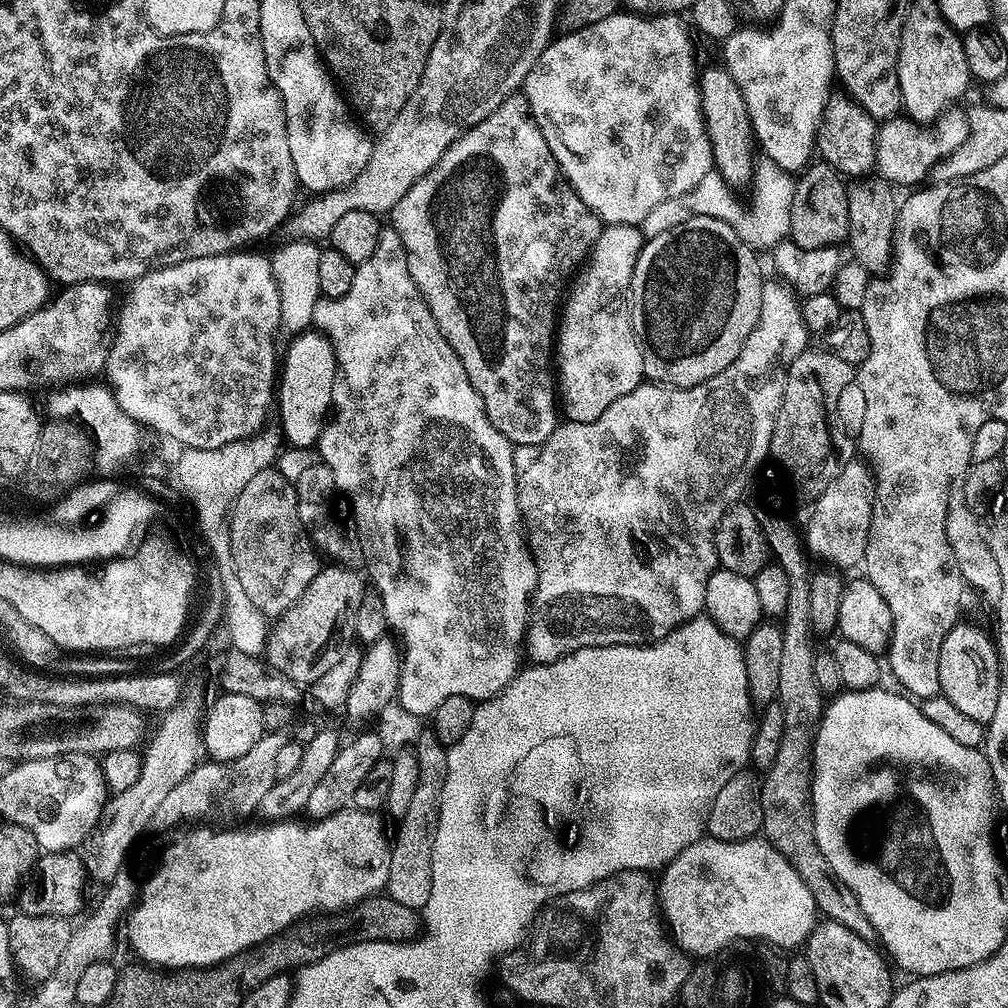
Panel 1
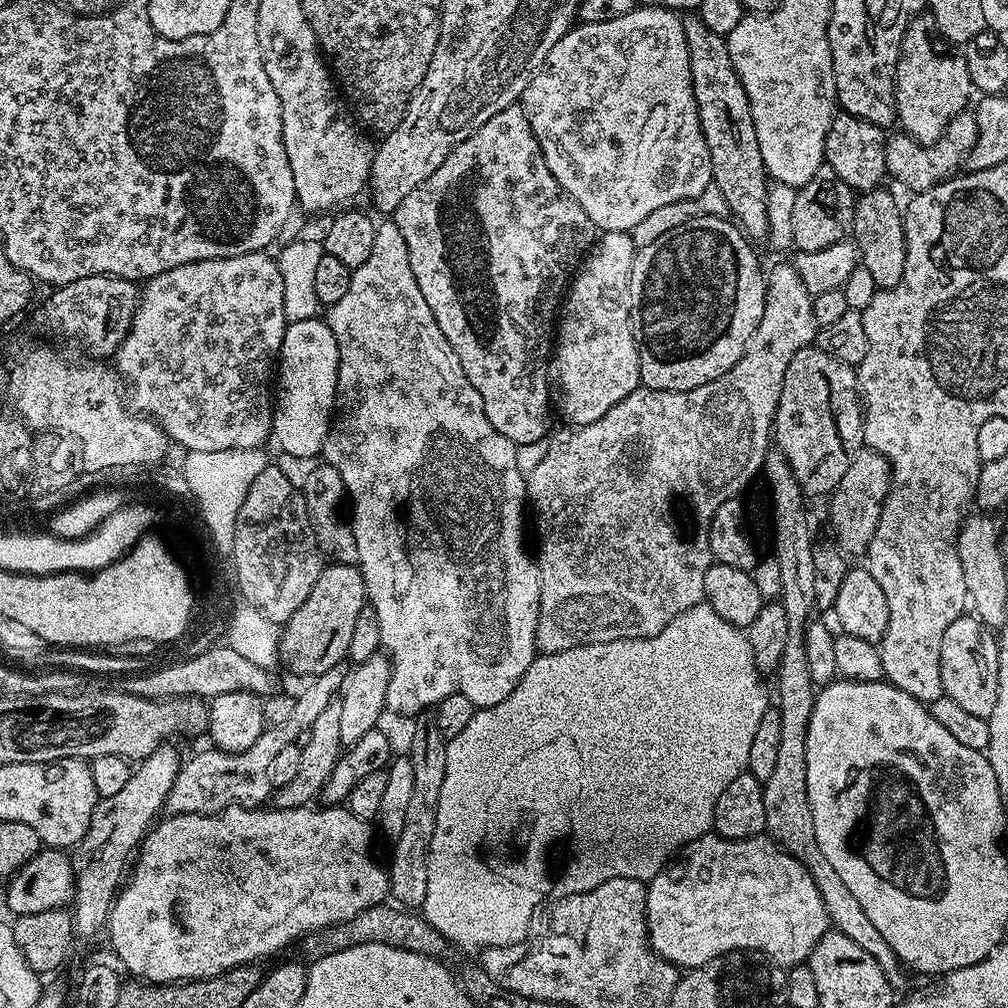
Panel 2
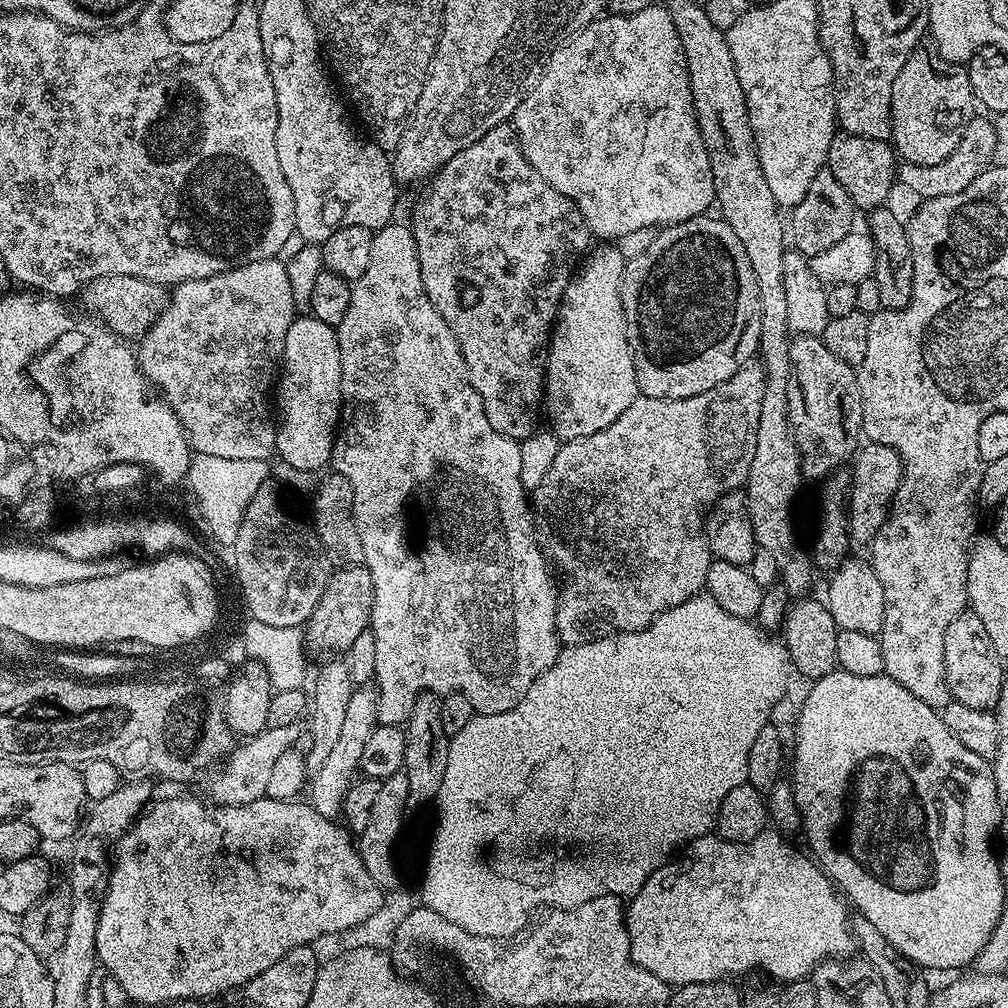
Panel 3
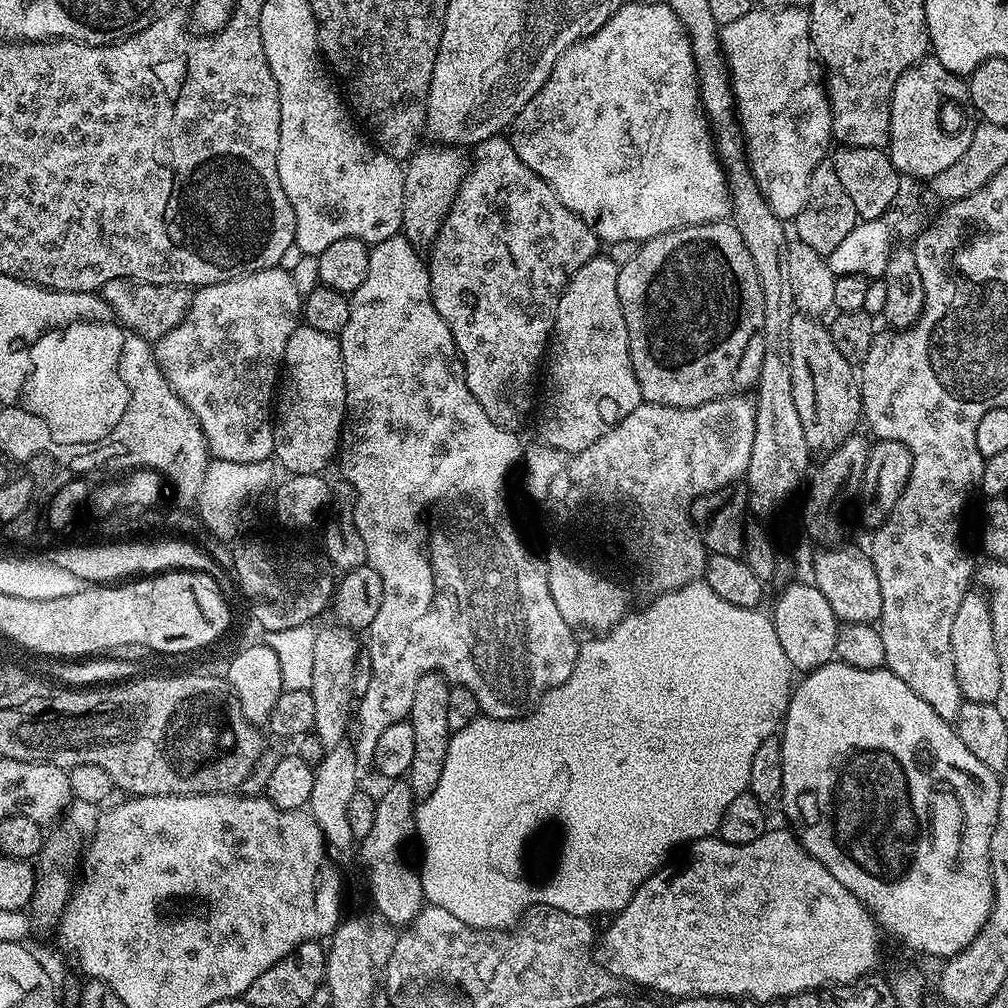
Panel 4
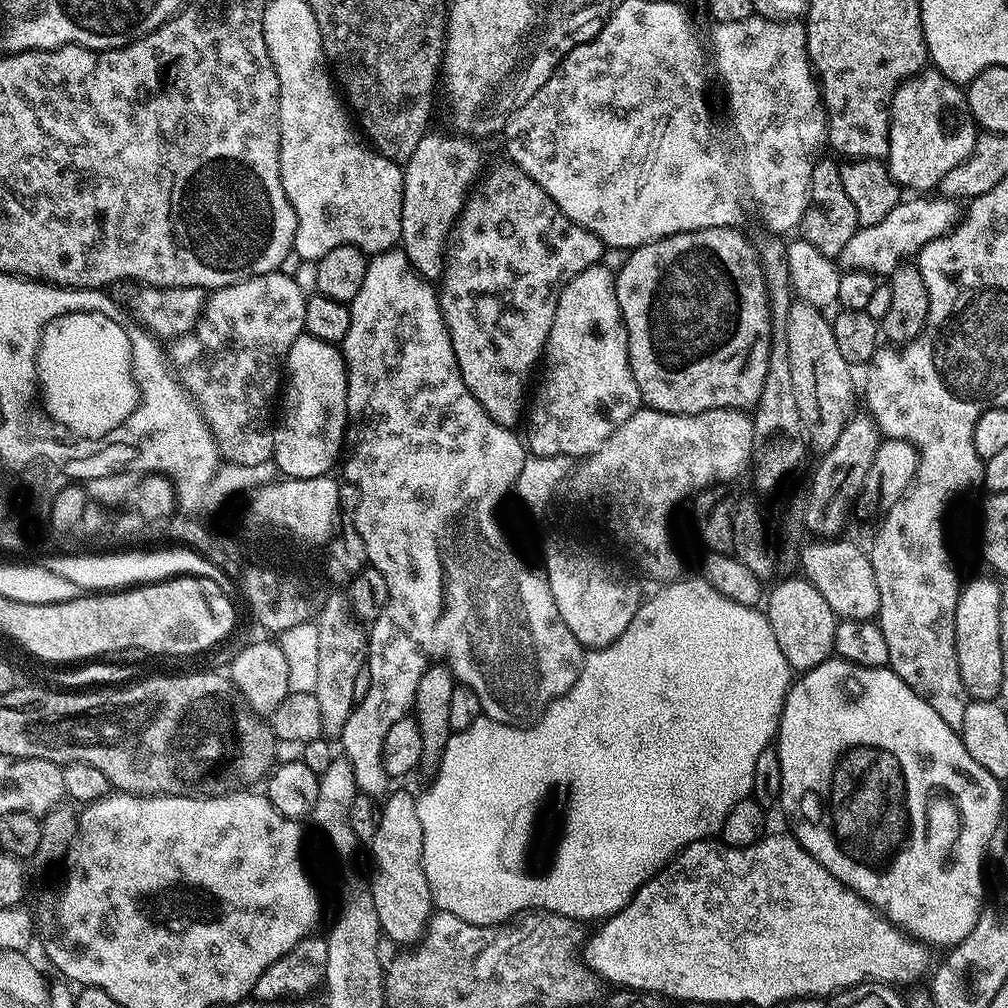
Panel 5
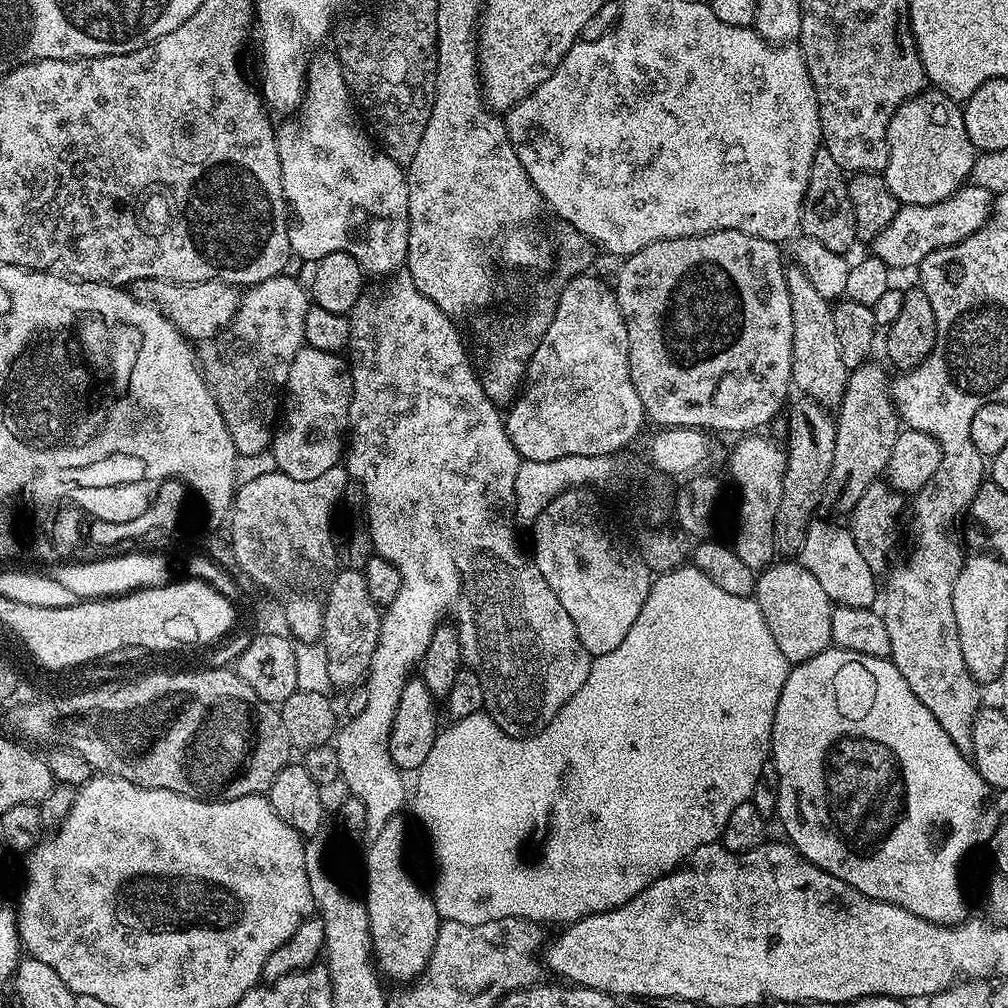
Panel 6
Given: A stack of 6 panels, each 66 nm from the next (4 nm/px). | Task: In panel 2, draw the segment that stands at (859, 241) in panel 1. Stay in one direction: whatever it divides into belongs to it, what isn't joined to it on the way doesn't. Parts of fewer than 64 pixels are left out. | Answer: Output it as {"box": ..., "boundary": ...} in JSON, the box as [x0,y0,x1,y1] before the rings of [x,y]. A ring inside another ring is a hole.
{"box":[850,186,906,289],"boundary":[[[881,186],[878,188],[873,188],[871,192],[865,192],[856,196],[856,205],[853,208],[852,230],[850,233],[851,239],[856,245],[859,263],[866,270],[870,270],[870,274],[872,277],[874,277],[874,282],[876,283],[877,289],[893,288],[894,285],[899,284],[900,280],[904,277],[904,262],[906,258],[906,244],[904,242],[904,217],[902,215],[902,208],[901,205],[896,205],[895,198],[892,197],[886,189],[887,187]]]}

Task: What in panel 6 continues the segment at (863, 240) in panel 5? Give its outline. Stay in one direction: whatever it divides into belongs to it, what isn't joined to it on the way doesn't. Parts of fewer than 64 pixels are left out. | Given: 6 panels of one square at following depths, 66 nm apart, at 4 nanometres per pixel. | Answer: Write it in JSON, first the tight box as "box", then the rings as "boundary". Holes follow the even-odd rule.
{"box":[871,182,994,270],"boundary":[[[968,182],[957,190],[949,200],[943,200],[930,206],[901,206],[894,214],[894,222],[882,230],[871,241],[871,255],[876,256],[890,270],[919,266],[934,250],[942,250],[951,244],[970,238],[988,221],[994,207],[994,193],[982,186]]]}

